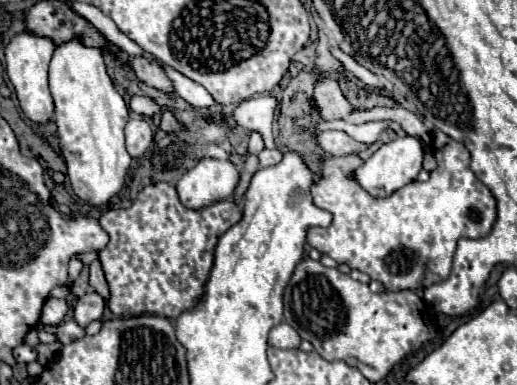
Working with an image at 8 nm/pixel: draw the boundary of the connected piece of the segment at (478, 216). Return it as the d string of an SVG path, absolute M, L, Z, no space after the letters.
M434 130L433 150L438 168L436 168L434 172L430 172L428 182L418 182L418 180L414 180L414 182L402 186L400 190L392 192L392 194L386 196L386 198L374 198L372 194L368 194L368 192L358 184L358 180L356 180L356 168L360 168L360 166L364 164L364 160L362 160L360 156L348 154L348 156L340 156L340 158L334 158L334 156L322 158L322 160L320 160L320 176L318 176L318 180L314 180L314 184L310 186L310 192L312 192L314 204L316 204L318 208L322 208L322 210L326 210L326 212L332 214L332 224L330 224L328 228L316 228L316 226L308 228L308 232L306 232L306 242L308 242L312 248L316 248L320 254L328 254L328 256L334 258L336 262L348 264L350 268L358 268L360 272L368 274L372 280L382 282L384 288L386 288L386 290L392 290L392 292L396 292L396 290L406 290L406 288L410 288L410 290L424 290L424 288L432 286L432 284L444 282L444 280L450 276L450 270L452 270L452 258L454 258L454 252L456 252L456 242L458 242L462 236L466 236L466 238L482 238L482 236L486 236L486 234L490 232L490 228L492 228L492 224L494 224L494 220L496 220L496 198L492 196L490 188L484 186L484 184L474 176L474 172L470 170L470 152L468 152L468 148L466 148L462 142L450 138L448 134L444 134L444 132L440 132L440 130Z

